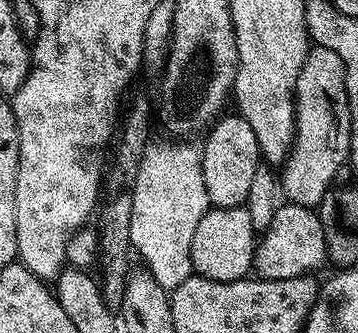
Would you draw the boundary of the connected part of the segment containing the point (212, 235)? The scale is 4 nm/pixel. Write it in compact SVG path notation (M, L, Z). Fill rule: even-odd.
M245 206L210 208L203 216L203 220L199 220L199 228L195 228L195 240L191 240L191 260L194 271L202 278L220 282L239 282L253 270L254 249L255 233Z

